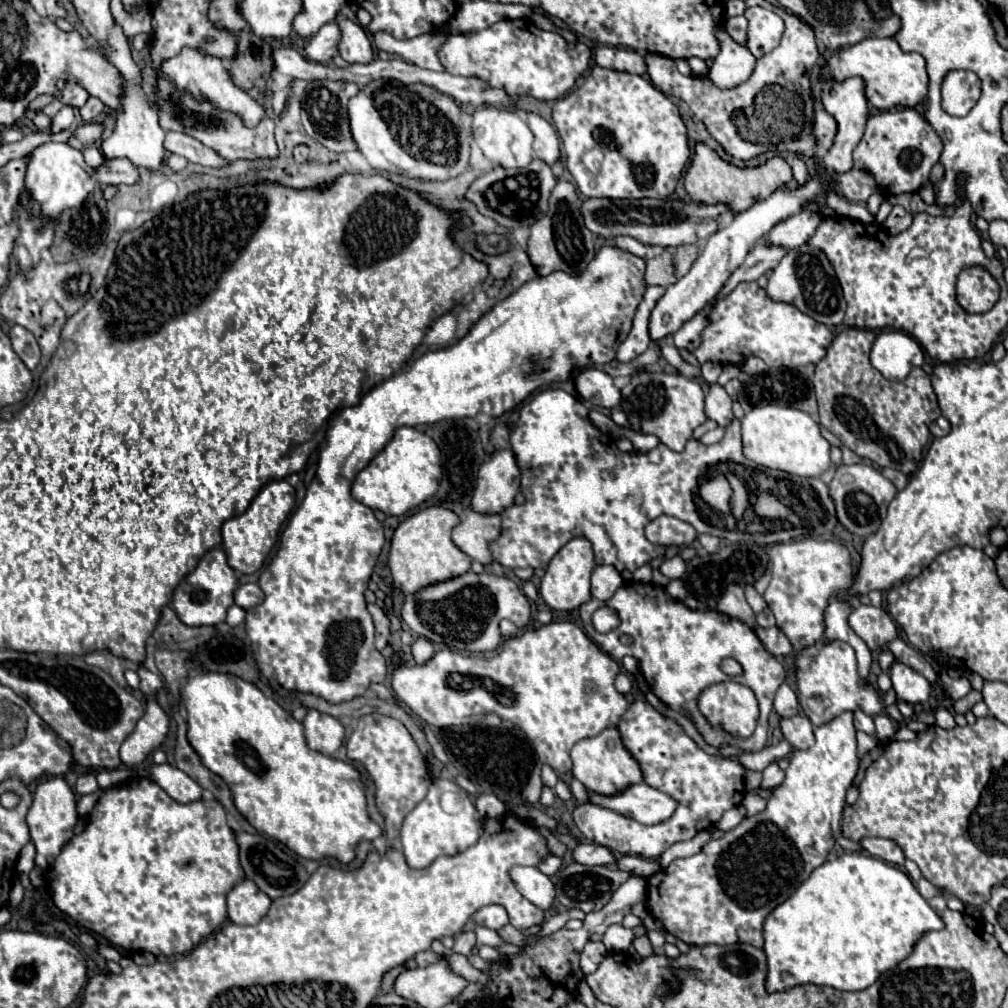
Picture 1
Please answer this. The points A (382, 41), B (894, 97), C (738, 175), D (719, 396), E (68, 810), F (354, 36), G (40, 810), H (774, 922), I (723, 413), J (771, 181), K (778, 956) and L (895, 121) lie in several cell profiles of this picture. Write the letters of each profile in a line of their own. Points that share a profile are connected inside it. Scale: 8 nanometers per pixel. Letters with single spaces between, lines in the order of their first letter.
A
B
C J
D I
E G
F
H K
L

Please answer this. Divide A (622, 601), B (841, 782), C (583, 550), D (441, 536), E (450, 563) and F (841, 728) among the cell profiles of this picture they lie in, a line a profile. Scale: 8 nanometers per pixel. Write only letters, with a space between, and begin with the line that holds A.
A
B F
C
D E

